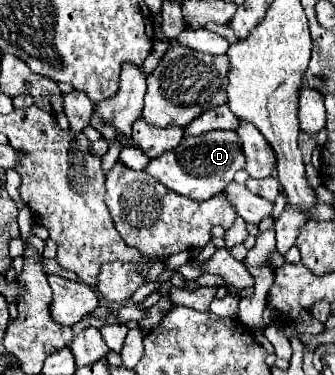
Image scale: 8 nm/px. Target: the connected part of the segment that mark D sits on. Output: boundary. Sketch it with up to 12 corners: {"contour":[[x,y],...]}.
{"contour":[[232,130],[184,138],[146,172],[166,188],[208,200],[244,154]]}

